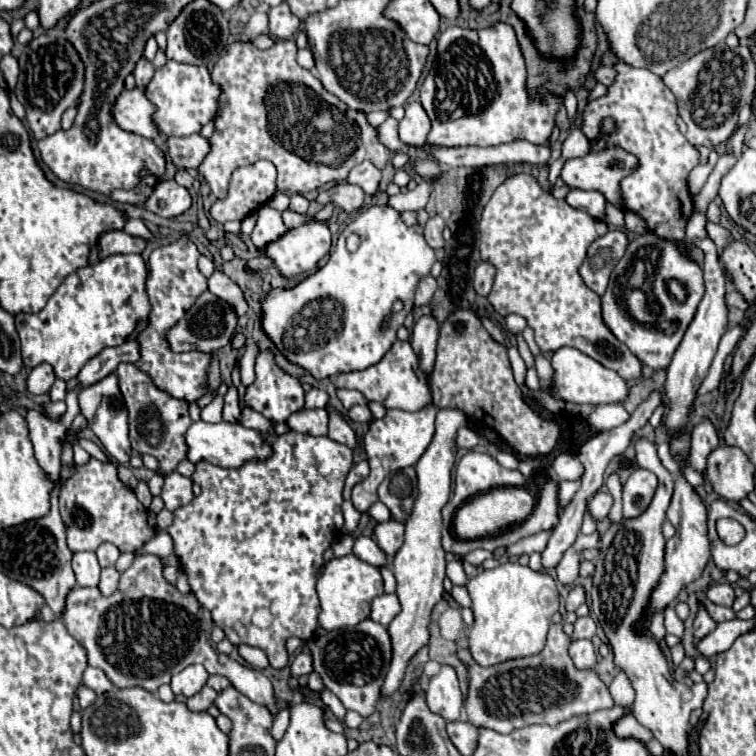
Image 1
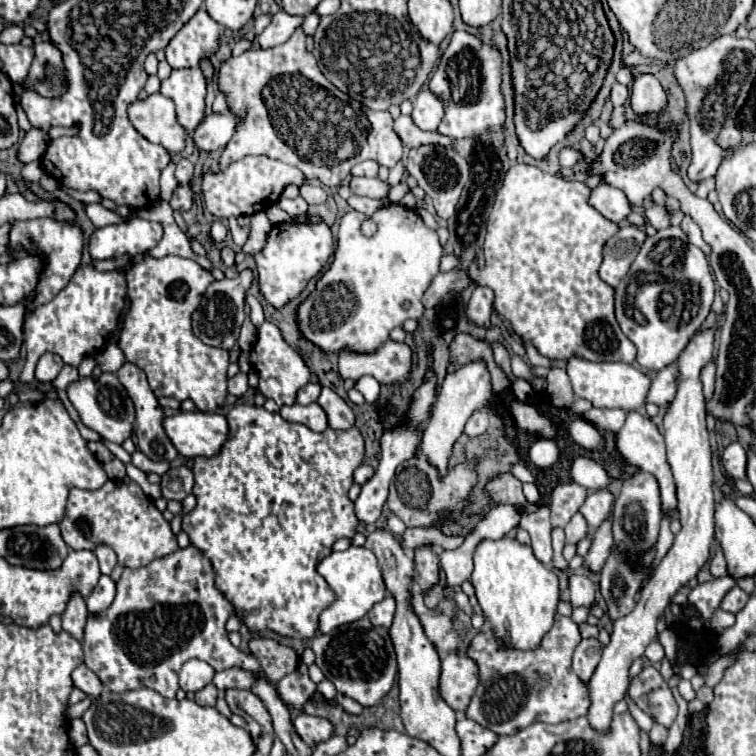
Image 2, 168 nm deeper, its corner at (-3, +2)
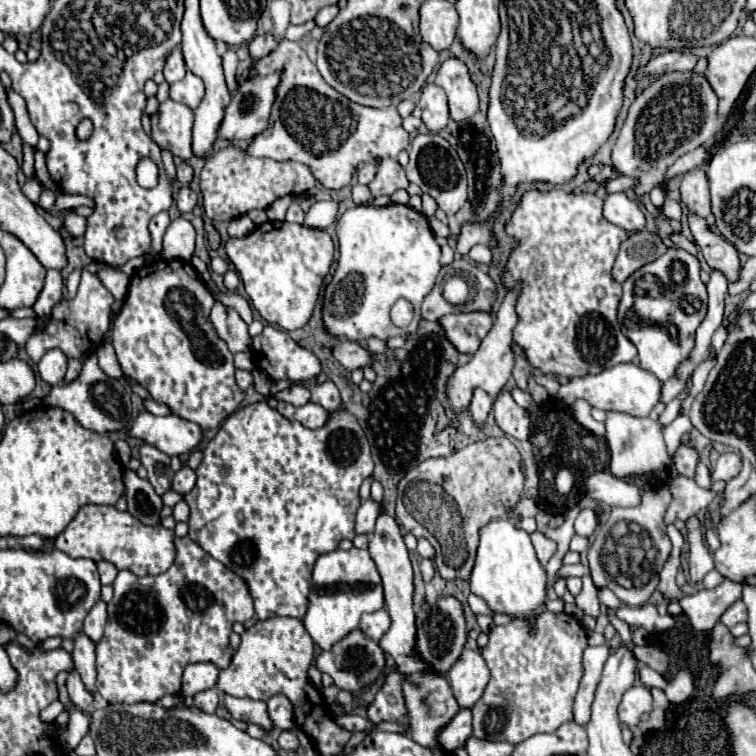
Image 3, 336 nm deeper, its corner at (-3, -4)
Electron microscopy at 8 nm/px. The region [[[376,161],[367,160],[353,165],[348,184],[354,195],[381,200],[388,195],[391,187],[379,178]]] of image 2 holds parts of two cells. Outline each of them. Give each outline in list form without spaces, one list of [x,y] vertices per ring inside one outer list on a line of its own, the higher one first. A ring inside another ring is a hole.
[[[362,161],[362,163],[353,165],[353,168],[351,170],[351,176],[368,178],[379,177],[378,168],[379,166],[378,163],[376,163],[376,161]]]
[[[350,176],[348,179],[350,190],[354,195],[361,195],[370,199],[381,200],[388,195],[391,187],[388,182],[382,181],[379,177],[354,177]]]

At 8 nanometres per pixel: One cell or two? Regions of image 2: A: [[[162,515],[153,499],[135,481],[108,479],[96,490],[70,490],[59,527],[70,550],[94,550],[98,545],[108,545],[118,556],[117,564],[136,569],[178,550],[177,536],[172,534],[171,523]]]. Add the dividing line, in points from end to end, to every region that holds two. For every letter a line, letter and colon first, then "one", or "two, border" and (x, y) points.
A: one

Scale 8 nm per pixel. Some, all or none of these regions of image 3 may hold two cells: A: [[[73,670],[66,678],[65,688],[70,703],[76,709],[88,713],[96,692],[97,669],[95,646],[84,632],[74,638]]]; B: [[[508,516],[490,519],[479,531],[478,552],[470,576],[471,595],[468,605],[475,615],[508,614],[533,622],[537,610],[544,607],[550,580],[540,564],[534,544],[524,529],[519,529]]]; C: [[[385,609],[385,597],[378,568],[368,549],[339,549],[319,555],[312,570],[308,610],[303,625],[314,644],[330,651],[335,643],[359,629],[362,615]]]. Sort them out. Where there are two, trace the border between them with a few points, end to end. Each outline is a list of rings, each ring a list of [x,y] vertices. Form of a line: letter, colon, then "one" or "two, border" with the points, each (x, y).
A: two, border (73, 670), (79, 675), (83, 686), (92, 693)
B: two, border (472, 593), (477, 594), (491, 609), (497, 612)
C: one

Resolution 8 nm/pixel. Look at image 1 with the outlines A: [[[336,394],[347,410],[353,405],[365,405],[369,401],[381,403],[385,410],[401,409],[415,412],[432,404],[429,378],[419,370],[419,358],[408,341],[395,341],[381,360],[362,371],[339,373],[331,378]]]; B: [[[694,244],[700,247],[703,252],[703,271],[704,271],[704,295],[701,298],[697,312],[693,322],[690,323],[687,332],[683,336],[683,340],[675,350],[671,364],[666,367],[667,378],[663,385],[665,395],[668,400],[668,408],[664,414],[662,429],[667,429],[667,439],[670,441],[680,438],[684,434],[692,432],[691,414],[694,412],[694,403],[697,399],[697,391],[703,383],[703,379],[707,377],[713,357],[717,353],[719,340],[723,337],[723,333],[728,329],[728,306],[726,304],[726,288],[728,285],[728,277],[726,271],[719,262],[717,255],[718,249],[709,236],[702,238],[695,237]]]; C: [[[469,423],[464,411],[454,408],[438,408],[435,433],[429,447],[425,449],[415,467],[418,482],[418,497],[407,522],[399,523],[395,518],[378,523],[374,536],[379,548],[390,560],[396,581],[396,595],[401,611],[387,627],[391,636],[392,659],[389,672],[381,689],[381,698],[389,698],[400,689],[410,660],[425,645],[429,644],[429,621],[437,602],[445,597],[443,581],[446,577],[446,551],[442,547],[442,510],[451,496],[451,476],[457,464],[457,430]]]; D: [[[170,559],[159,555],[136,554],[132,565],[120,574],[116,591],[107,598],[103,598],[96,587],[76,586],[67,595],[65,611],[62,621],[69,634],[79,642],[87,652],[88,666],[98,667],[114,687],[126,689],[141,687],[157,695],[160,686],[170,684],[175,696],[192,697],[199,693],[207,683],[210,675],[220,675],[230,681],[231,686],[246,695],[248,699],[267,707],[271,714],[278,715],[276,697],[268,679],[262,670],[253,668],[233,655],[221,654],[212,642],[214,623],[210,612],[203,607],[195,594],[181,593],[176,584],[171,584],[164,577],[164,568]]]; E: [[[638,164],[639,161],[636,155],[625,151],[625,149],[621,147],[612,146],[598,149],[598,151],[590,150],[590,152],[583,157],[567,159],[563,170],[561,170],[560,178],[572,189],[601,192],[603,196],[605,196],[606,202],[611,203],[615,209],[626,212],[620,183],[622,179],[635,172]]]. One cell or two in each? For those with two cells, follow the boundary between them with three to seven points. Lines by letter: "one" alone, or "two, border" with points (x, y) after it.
A: two, border (336, 388), (356, 389), (368, 401)
B: one
C: two, border (404, 524), (402, 544), (390, 560)
D: two, border (210, 674), (199, 663), (189, 664), (177, 672), (170, 679), (170, 683)
E: one

